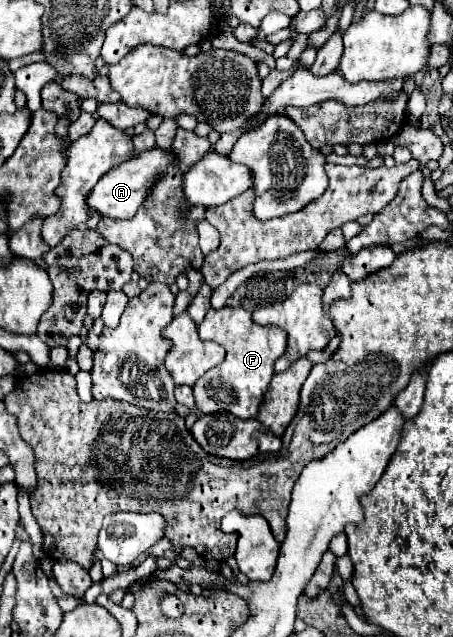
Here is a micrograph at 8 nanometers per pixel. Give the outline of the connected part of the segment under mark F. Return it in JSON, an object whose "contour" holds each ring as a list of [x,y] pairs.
{"contour":[[[243,307],[209,309],[203,323],[199,325],[199,337],[215,341],[225,347],[227,357],[221,365],[207,371],[195,385],[195,403],[205,415],[233,413],[239,419],[257,417],[259,405],[265,399],[273,377],[275,361],[287,349],[287,333],[281,327],[255,325],[251,313]]]}

